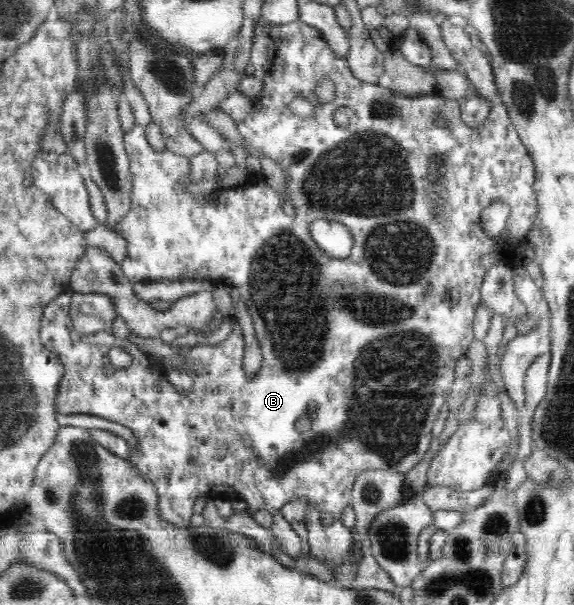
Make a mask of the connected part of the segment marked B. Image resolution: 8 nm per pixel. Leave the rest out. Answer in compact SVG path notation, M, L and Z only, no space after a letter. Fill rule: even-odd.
M259 17L257 25L255 25L253 43L249 65L243 72L247 76L261 78L263 91L259 97L254 99L251 113L243 121L237 123L236 128L241 140L243 140L245 150L248 147L249 156L259 158L261 155L266 155L278 163L279 167L286 173L286 195L290 197L289 202L293 205L295 214L287 216L283 212L282 201L279 200L277 190L273 190L265 182L237 187L230 191L218 189L202 198L186 192L182 185L191 182L188 176L189 157L181 156L167 149L155 151L146 140L145 128L135 123L125 132L124 137L124 148L130 157L132 173L131 207L129 213L119 223L114 226L105 224L105 226L120 233L120 237L116 240L120 240L124 244L127 254L127 258L124 259L121 266L131 282L142 280L171 281L201 276L210 278L217 283L228 282L232 287L237 288L242 300L246 303L248 313L252 316L257 340L263 351L264 359L257 375L250 379L244 373L245 342L241 326L236 320L231 322L229 338L214 345L197 345L188 352L187 370L194 380L194 384L189 391L181 391L173 387L171 381L167 381L165 369L157 369L157 365L153 364L153 357L143 353L128 338L115 338L111 330L101 330L89 335L79 333L74 328L70 317L72 292L69 291L61 293L45 306L40 325L40 339L45 348L59 357L65 369L63 378L58 385L55 401L57 414L95 414L109 421L125 425L134 433L136 445L132 448L133 458L129 462L143 480L156 487L159 517L162 517L163 521L172 523L174 527L179 529L187 529L191 516L194 514L193 504L199 499L199 496L208 494L214 497L224 497L231 501L245 500L248 505L247 510L251 514L255 511L268 511L272 516L280 511L284 505L287 505L290 500L305 497L309 511L315 513L315 515L313 513L305 515L305 521L303 521L307 523L308 534L305 542L308 553L332 567L332 575L339 583L339 587L351 589L355 587L357 569L355 569L355 562L351 556L353 535L349 528L343 524L343 509L353 504L351 497L353 486L355 486L359 475L369 469L387 469L405 475L417 463L423 461L423 457L431 445L433 424L447 406L449 393L456 380L455 367L461 359L465 358L469 345L475 340L474 315L476 307L481 302L480 289L485 272L496 263L507 265L511 269L521 266L521 247L527 246L527 234L537 222L538 203L533 189L535 168L530 153L520 141L518 132L511 123L508 109L503 103L492 106L487 119L481 125L477 125L477 127L466 125L461 119L461 105L458 100L444 98L437 92L425 95L416 94L415 96L395 94L377 83L365 83L357 79L350 70L348 58L337 56L324 40L322 33L316 27L307 25L301 20L283 25L273 25ZM321 79L330 79L334 83L336 94L331 102L321 103L317 101L315 87ZM299 93L315 106L313 117L301 119L289 111L289 102L293 101ZM439 117L442 117L444 121L447 121L448 118L451 119L451 124L447 124L444 128L439 126L437 124ZM494 201L502 201L511 208L504 230L507 232L505 237L502 237L502 234L498 237L487 237L480 225L481 212ZM317 245L327 255L337 257L337 259L327 257ZM451 289L457 291L455 299L447 299ZM355 297L361 297L359 305L355 305ZM113 347L121 348L131 354L133 363L125 369L116 369L108 357L108 353ZM323 511L331 513L332 524L330 526L322 526L319 521L319 514Z

